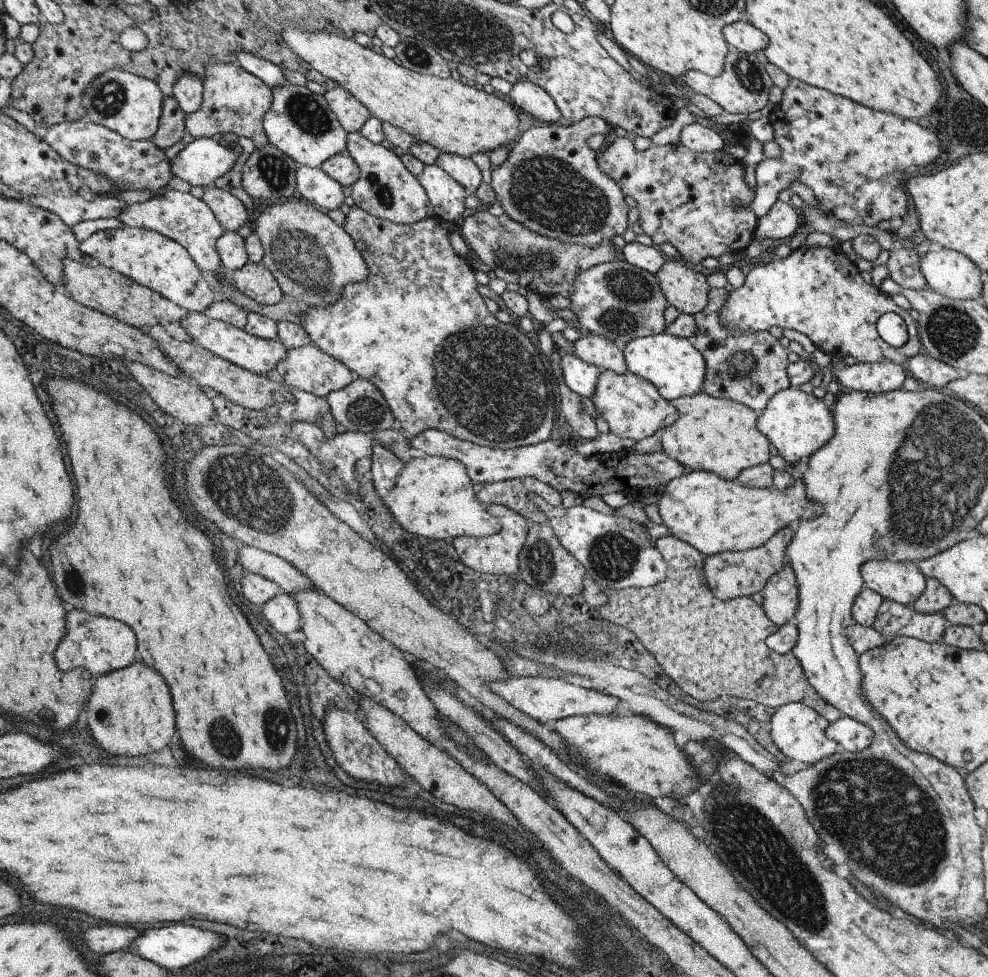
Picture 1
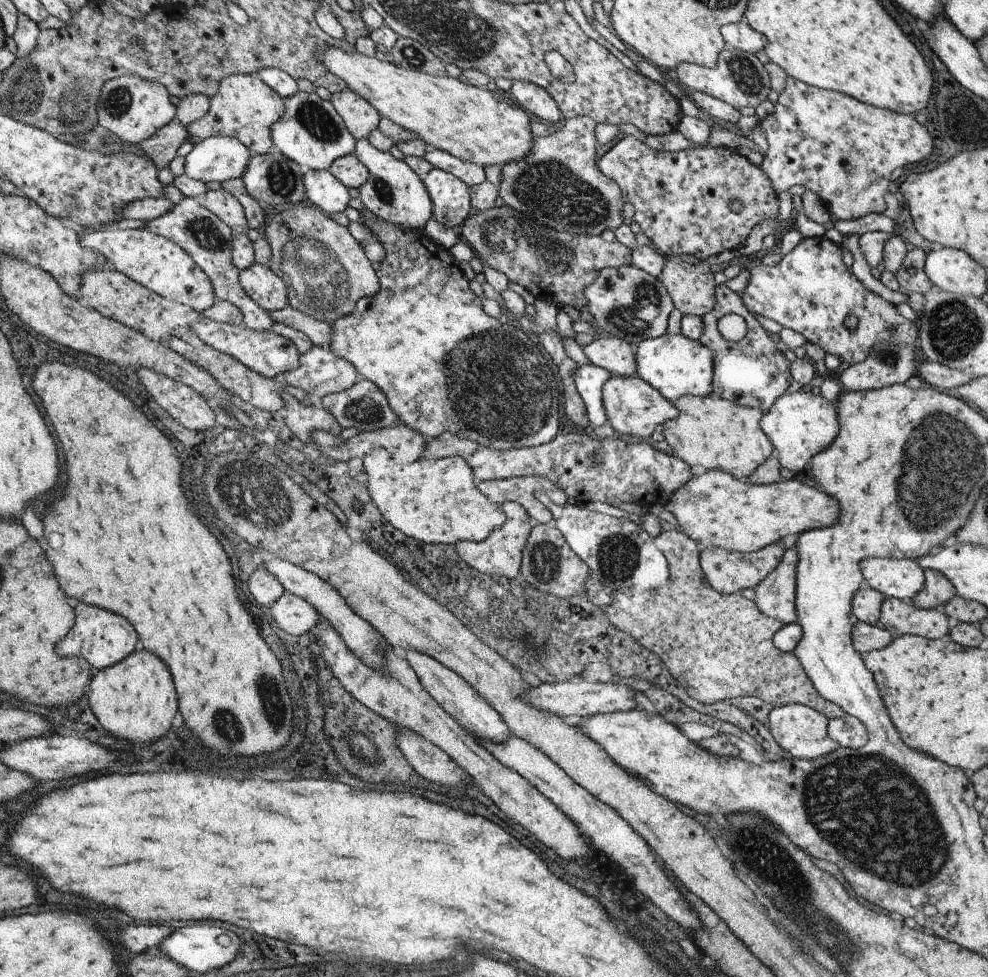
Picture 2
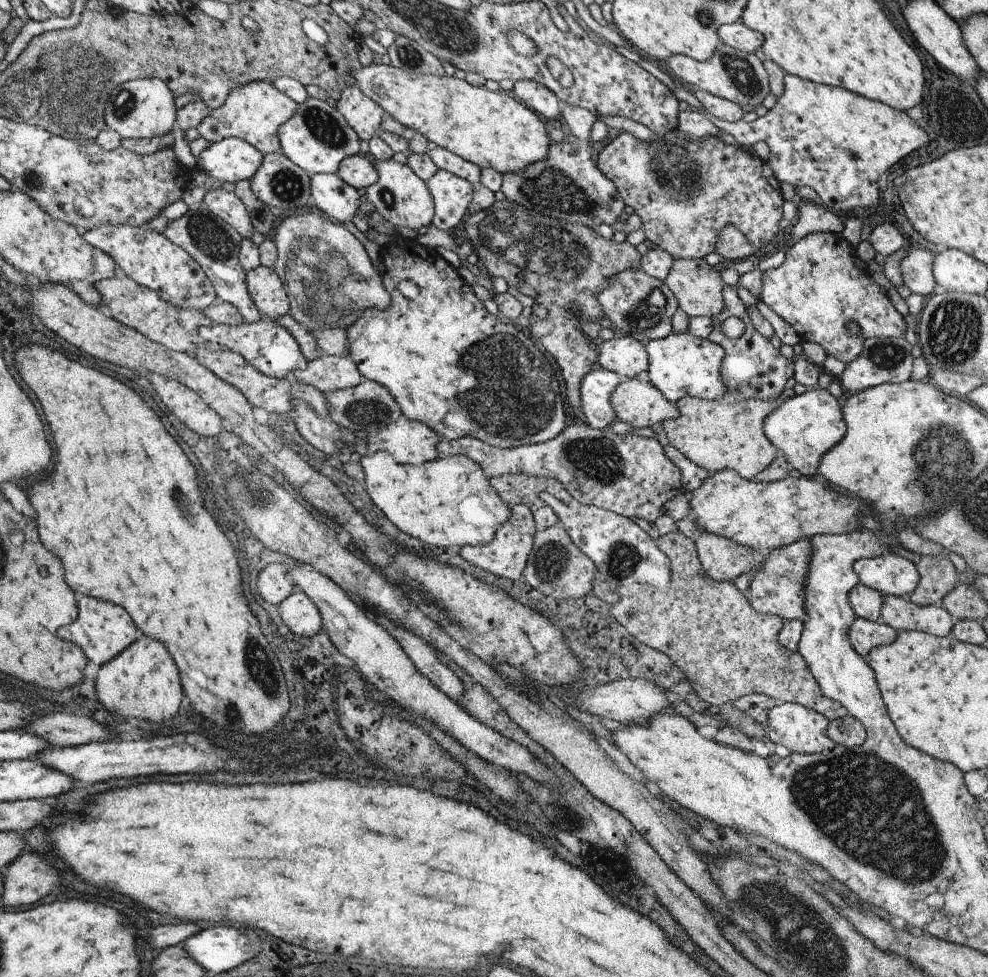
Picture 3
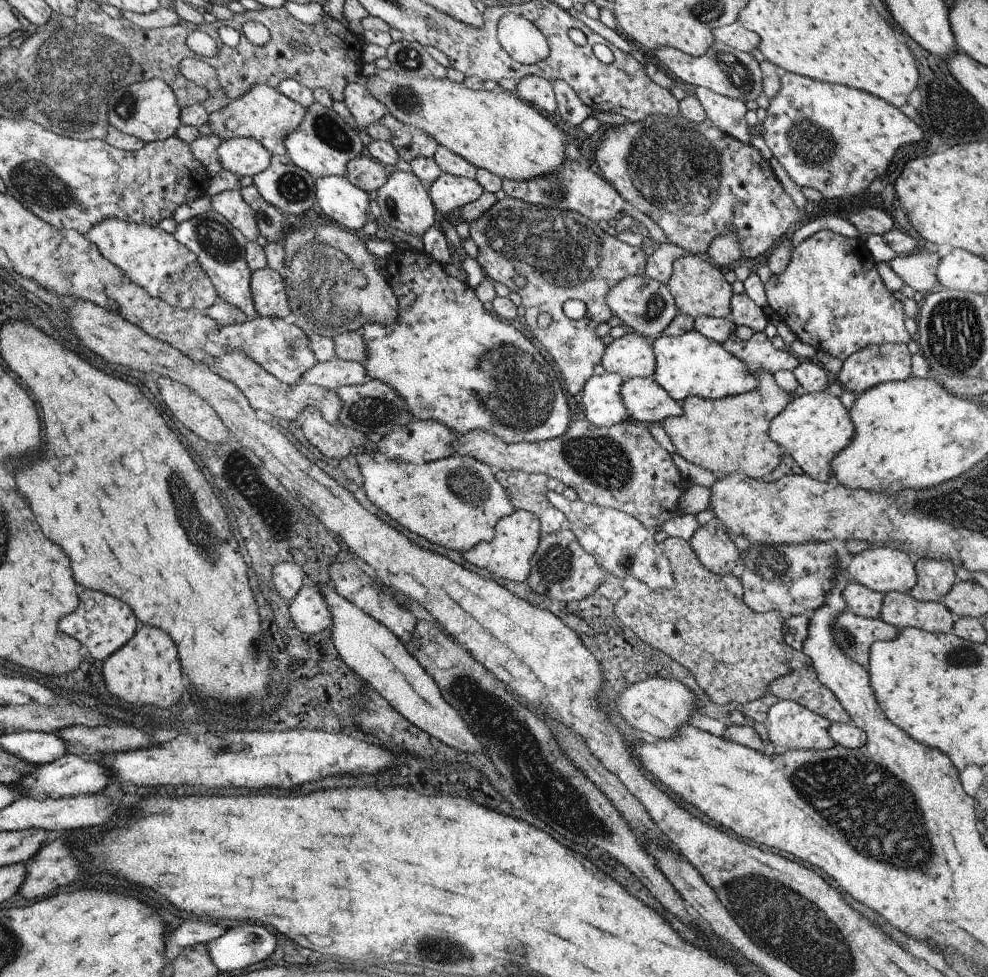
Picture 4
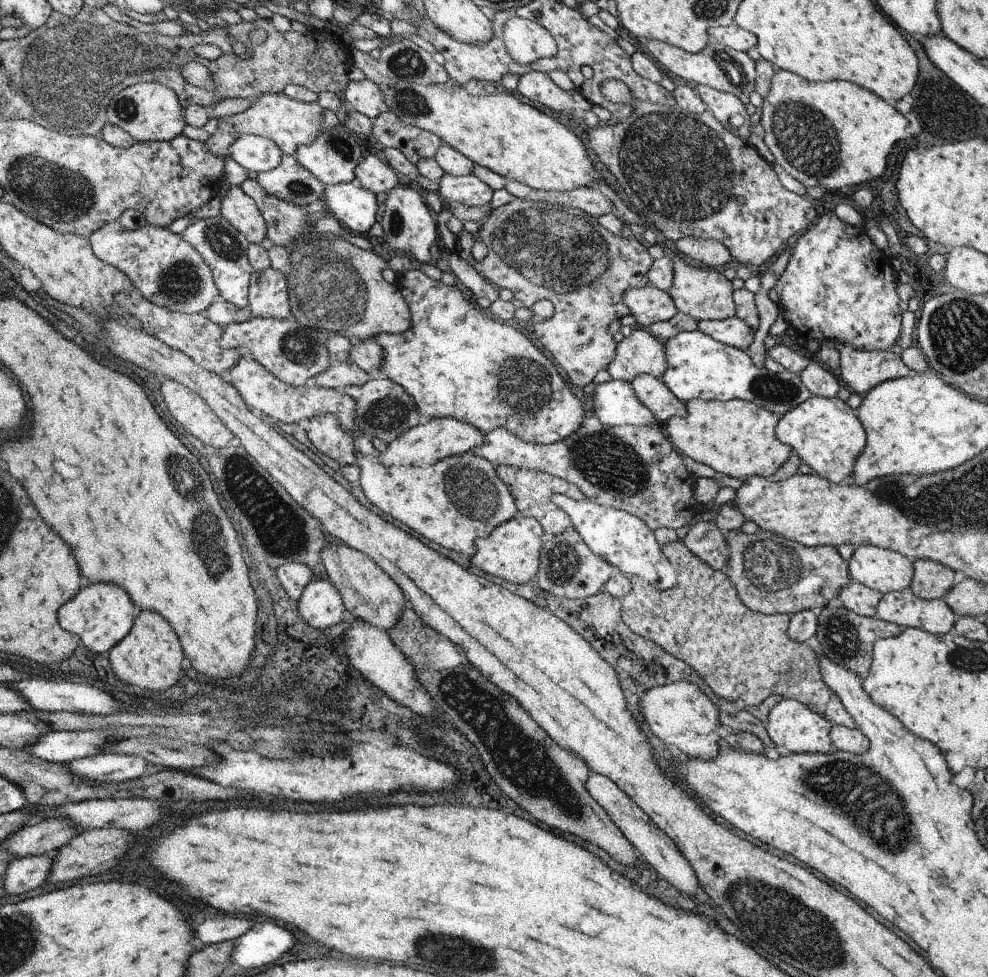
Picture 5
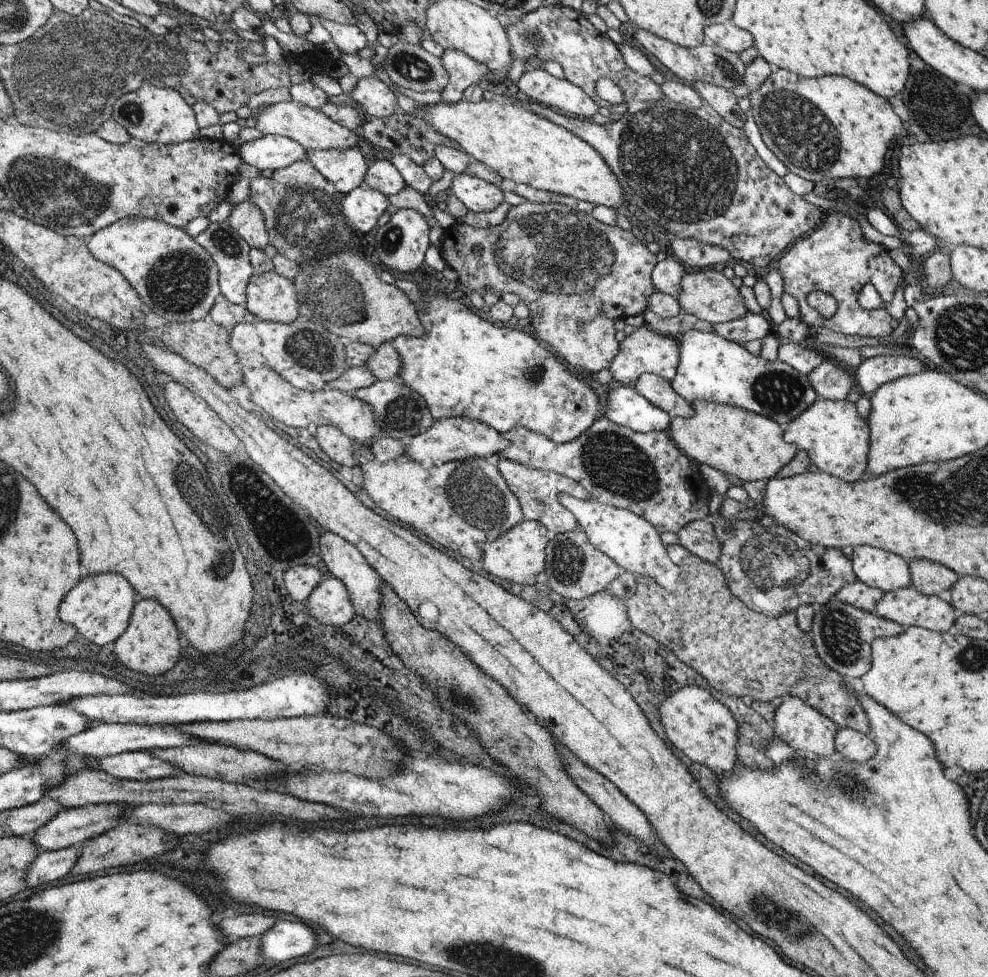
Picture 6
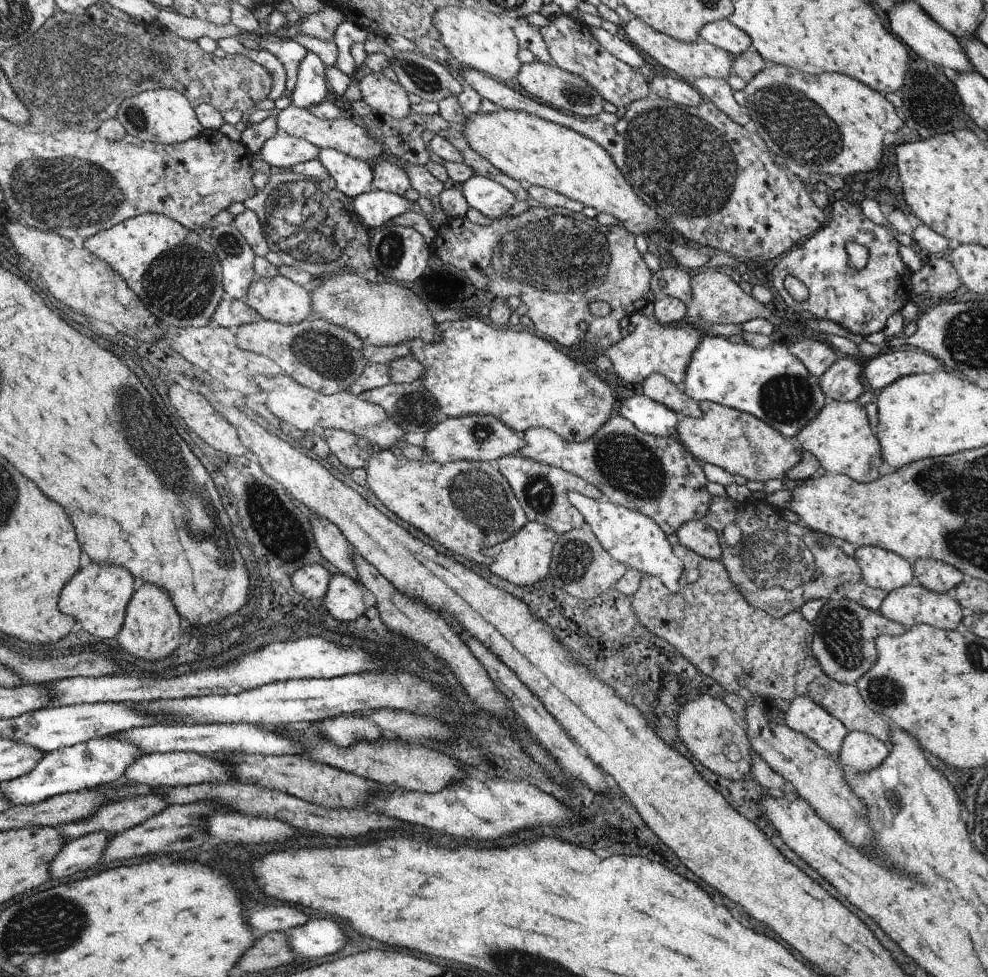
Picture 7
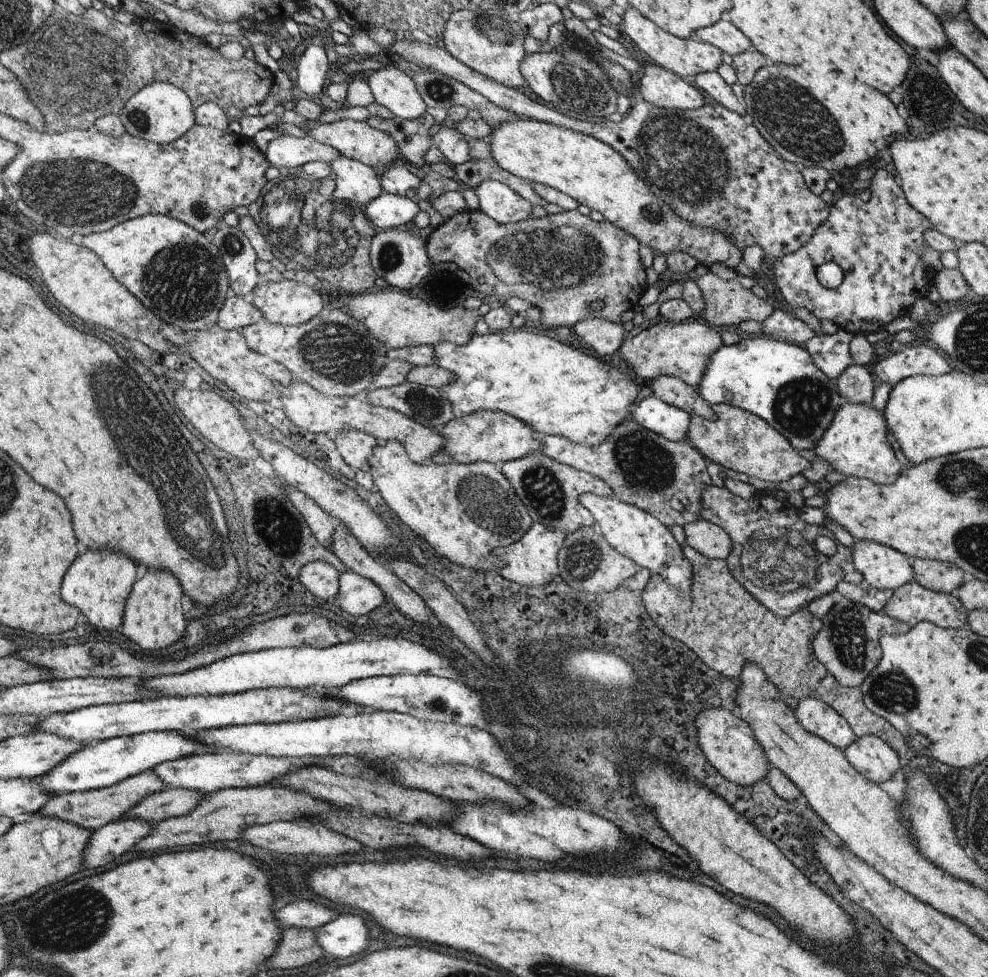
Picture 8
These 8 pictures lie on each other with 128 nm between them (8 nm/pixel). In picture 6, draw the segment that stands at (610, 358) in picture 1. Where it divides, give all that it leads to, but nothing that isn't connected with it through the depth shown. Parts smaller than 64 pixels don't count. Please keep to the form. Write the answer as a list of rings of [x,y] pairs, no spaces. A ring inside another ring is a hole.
[[[645,323],[636,327],[634,332],[619,342],[618,354],[614,357],[609,369],[614,380],[625,385],[634,384],[644,373],[654,373],[671,382],[676,376],[678,363],[678,339],[657,333]]]

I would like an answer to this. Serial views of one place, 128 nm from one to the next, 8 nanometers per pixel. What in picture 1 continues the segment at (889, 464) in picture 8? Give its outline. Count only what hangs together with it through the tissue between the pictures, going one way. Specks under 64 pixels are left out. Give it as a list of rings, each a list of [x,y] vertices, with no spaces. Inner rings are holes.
[[[794,386],[777,392],[767,402],[758,417],[757,427],[772,442],[772,446],[784,458],[790,470],[804,456],[810,458],[817,450],[820,450],[835,433],[832,407],[824,404],[820,393],[807,394],[802,392],[799,387]]]

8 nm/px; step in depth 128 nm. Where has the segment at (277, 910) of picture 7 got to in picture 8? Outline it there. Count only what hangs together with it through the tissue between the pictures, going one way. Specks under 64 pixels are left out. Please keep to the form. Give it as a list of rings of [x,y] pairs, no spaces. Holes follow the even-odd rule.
[[[296,900],[282,910],[276,912],[278,922],[282,922],[282,928],[298,926],[298,928],[320,928],[334,918],[338,918],[338,912],[332,908],[322,906],[318,900]]]

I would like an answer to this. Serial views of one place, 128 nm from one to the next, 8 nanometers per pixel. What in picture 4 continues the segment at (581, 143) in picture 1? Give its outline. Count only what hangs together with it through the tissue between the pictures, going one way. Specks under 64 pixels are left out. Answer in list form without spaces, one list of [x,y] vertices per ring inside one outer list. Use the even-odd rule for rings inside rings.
[[[556,79],[552,83],[557,100],[557,109],[571,124],[580,125],[585,118],[592,115],[593,110],[580,100],[576,91],[566,81]],[[565,161],[563,166],[556,172],[540,179],[529,181],[514,181],[503,179],[502,189],[508,197],[520,199],[535,205],[564,209],[583,214],[594,222],[612,220],[616,214],[624,210],[625,200],[621,194],[604,178],[595,174],[588,165]]]

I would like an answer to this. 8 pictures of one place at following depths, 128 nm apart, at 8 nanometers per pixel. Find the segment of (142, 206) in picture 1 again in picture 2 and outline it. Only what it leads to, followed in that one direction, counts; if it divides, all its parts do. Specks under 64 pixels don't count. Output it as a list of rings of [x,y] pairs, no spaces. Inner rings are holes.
[[[184,196],[170,212],[147,222],[146,229],[178,243],[178,246],[181,246],[197,261],[198,266],[202,266],[205,273],[209,275],[210,282],[213,282],[219,300],[230,301],[243,312],[242,324],[257,331],[272,328],[273,321],[269,313],[262,310],[262,307],[243,291],[239,281],[241,271],[233,263],[233,238],[236,234],[223,220],[202,204],[202,198]]]

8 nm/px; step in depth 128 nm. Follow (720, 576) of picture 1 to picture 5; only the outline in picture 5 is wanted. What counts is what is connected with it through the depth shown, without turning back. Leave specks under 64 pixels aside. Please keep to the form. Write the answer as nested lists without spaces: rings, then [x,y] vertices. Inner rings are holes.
[[[698,521],[682,539],[686,548],[701,561],[720,571],[727,566],[729,550],[727,540],[715,521]]]

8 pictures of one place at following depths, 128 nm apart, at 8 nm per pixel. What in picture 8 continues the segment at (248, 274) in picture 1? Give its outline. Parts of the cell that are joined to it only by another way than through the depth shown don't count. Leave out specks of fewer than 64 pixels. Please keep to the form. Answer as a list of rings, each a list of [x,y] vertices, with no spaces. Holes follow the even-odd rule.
[[[263,279],[253,290],[254,300],[252,304],[263,312],[264,318],[271,323],[298,326],[320,314],[324,308],[324,302],[315,288],[310,288],[302,281],[283,279],[282,281],[268,281]]]

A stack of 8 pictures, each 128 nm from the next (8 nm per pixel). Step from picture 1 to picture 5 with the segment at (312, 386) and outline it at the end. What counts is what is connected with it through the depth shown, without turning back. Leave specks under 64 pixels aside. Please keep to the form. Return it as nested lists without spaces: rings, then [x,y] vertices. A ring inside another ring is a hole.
[[[346,361],[343,363],[332,362],[331,367],[320,373],[311,383],[331,389],[344,390],[350,385],[362,386],[370,379],[370,375],[356,363]]]

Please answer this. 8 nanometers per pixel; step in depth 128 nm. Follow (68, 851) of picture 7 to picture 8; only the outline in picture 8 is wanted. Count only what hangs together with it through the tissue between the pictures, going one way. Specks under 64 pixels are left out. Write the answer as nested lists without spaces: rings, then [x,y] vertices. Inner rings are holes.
[[[126,817],[96,829],[85,850],[83,869],[108,866],[108,862],[132,851],[153,831],[153,826],[142,819]]]

